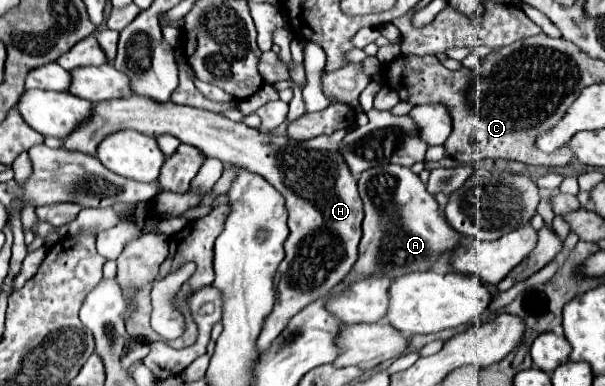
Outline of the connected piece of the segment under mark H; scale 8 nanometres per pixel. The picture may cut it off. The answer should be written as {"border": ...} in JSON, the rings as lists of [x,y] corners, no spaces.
{"border":[[[132,95],[128,99],[110,99],[110,101],[96,103],[92,107],[92,111],[90,111],[90,117],[84,123],[80,123],[80,127],[76,127],[64,139],[62,147],[68,149],[68,151],[94,155],[100,139],[104,139],[104,135],[108,135],[112,131],[118,131],[118,129],[136,129],[136,131],[140,131],[144,135],[150,135],[150,137],[158,137],[158,135],[164,135],[164,133],[174,135],[182,143],[198,147],[208,157],[216,157],[222,163],[240,165],[240,167],[244,167],[248,171],[254,171],[254,173],[262,175],[274,189],[278,189],[284,195],[286,207],[288,207],[290,235],[288,235],[288,239],[284,243],[286,257],[278,265],[276,277],[274,277],[278,303],[274,303],[272,313],[264,319],[262,331],[260,331],[258,341],[256,341],[256,347],[260,351],[264,351],[264,349],[268,349],[272,345],[272,341],[282,333],[282,329],[288,325],[288,321],[298,311],[302,311],[312,301],[328,297],[330,291],[352,271],[352,267],[354,267],[354,263],[358,259],[358,243],[362,239],[364,211],[362,211],[362,199],[360,199],[358,189],[356,189],[356,179],[348,171],[348,165],[346,165],[344,157],[338,151],[340,141],[346,135],[344,129],[340,129],[340,131],[336,131],[332,135],[320,135],[320,137],[314,137],[314,139],[308,139],[308,141],[296,141],[296,139],[290,139],[290,137],[256,131],[256,129],[252,129],[252,127],[248,127],[244,123],[234,123],[228,117],[224,117],[220,113],[212,113],[208,109],[176,105],[176,103],[152,103],[152,99],[140,99],[138,95]]]}

